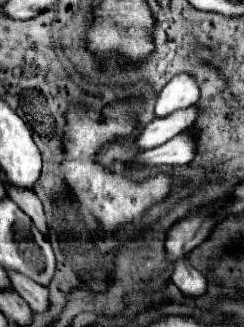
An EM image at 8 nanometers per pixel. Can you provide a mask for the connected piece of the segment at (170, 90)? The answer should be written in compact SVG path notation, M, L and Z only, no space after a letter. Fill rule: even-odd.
M189 74L175 76L171 80L171 84L167 84L161 90L161 94L157 98L157 104L155 104L155 116L163 118L171 112L189 108L197 102L197 98L199 98L199 88L197 88L195 78L189 76Z

